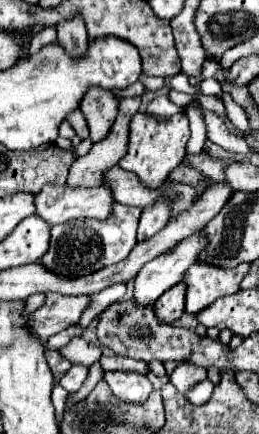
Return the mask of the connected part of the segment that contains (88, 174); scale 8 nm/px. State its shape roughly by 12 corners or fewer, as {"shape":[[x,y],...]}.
{"shape":[[140,97],[120,99],[106,139],[70,167],[70,187],[98,187],[102,171],[126,155]]}

